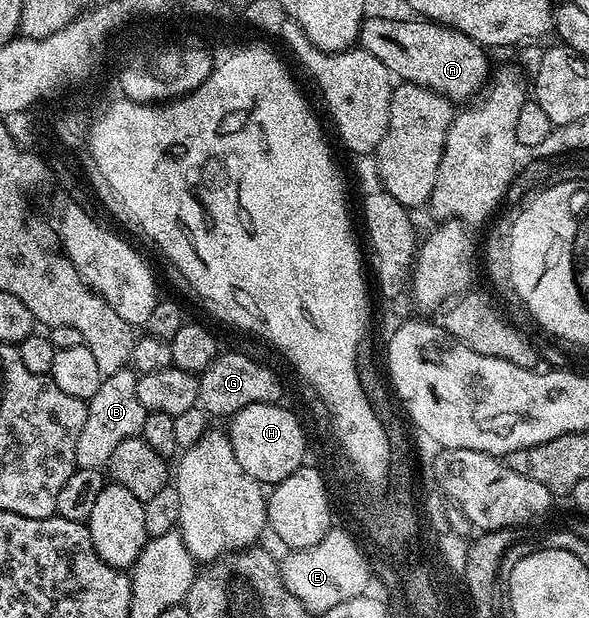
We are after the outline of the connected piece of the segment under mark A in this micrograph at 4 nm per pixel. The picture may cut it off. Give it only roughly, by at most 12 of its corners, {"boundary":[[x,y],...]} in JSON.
{"boundary":[[366,16],[360,48],[451,103],[491,77],[486,46],[447,25]]}

